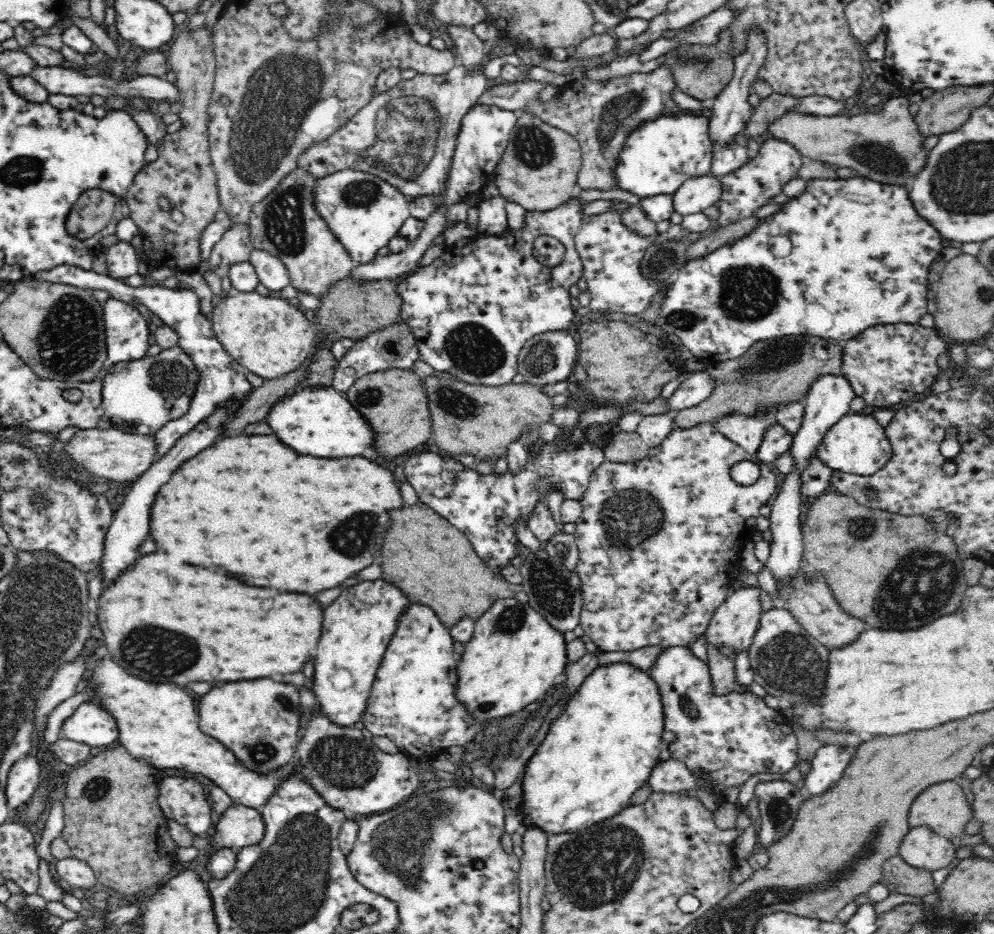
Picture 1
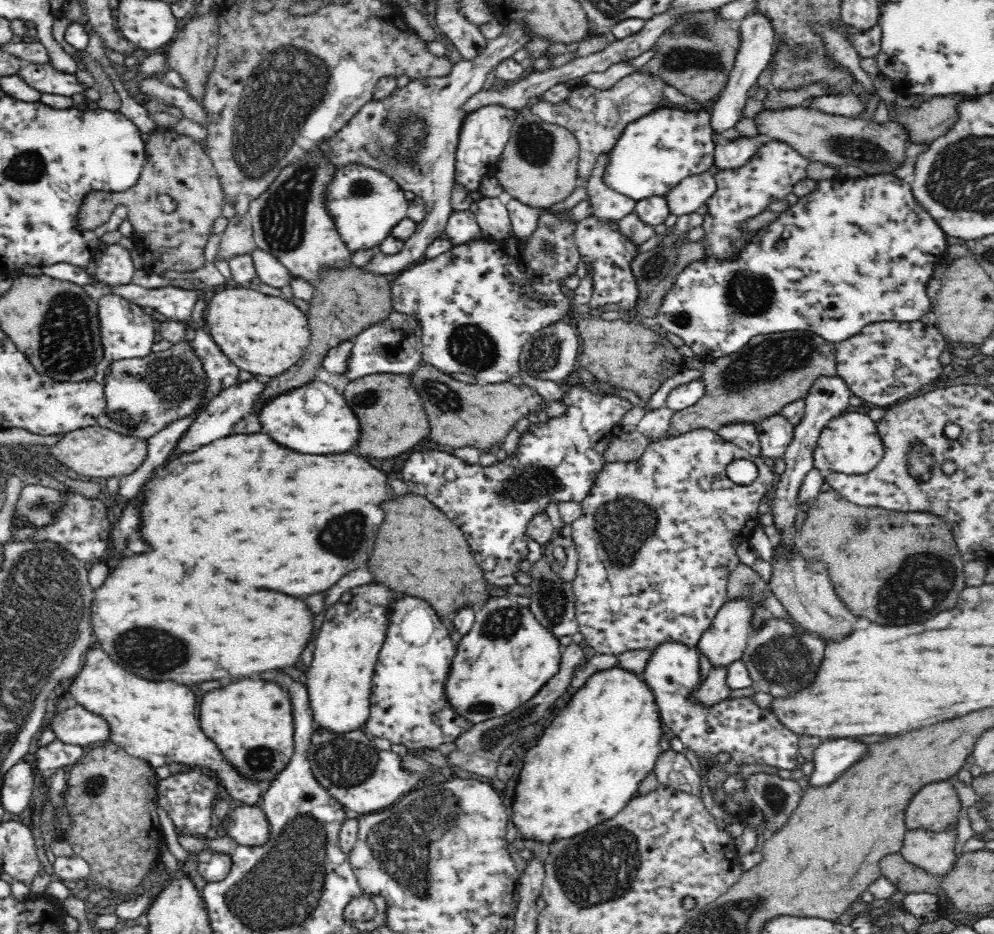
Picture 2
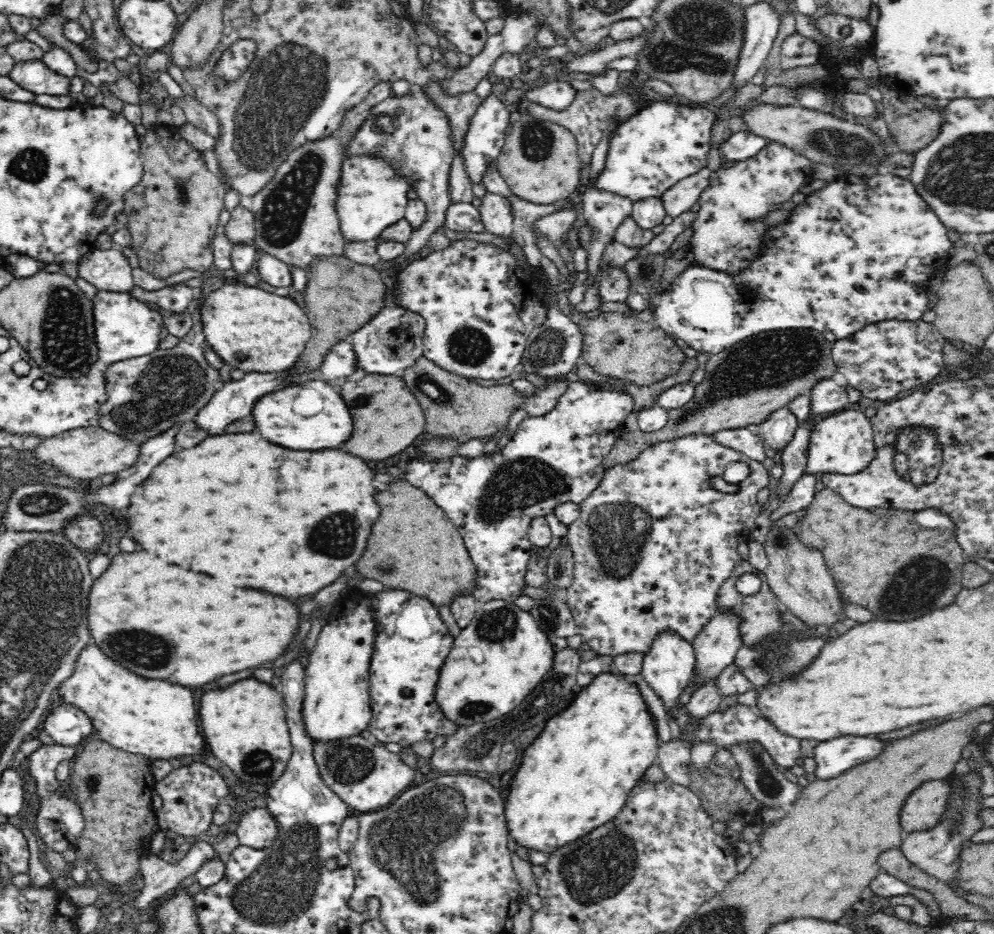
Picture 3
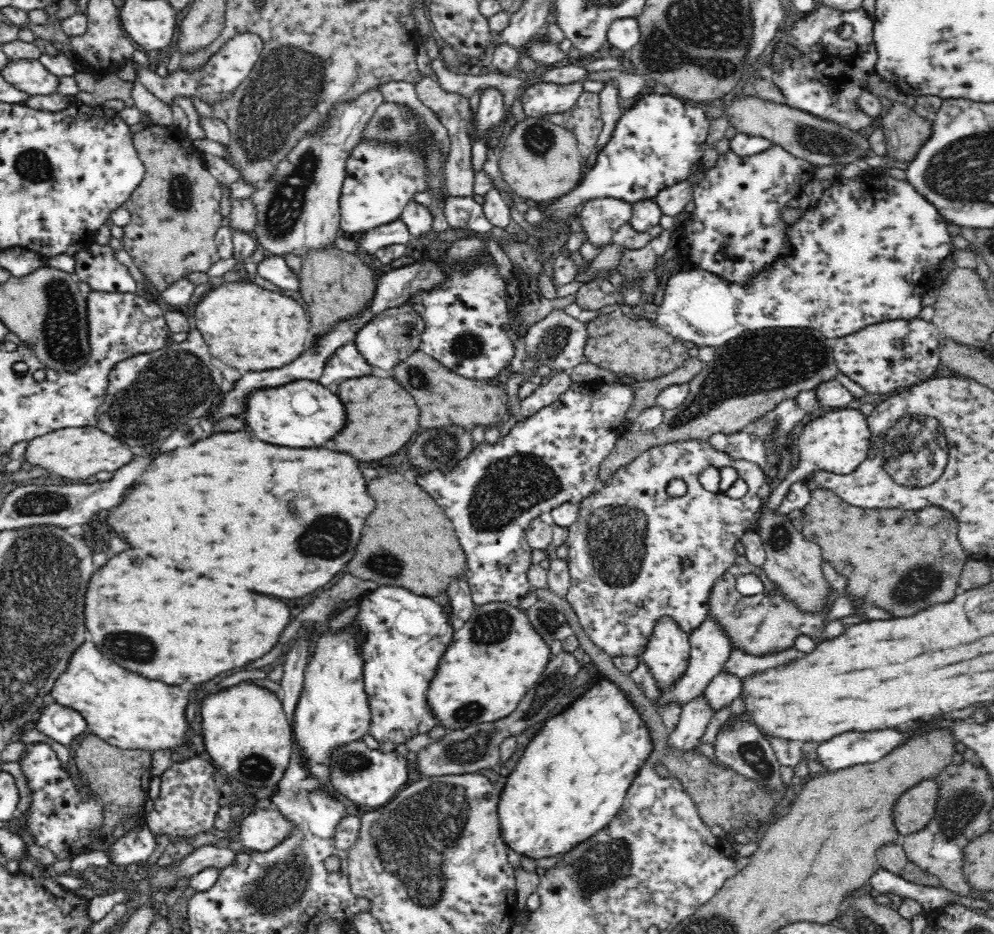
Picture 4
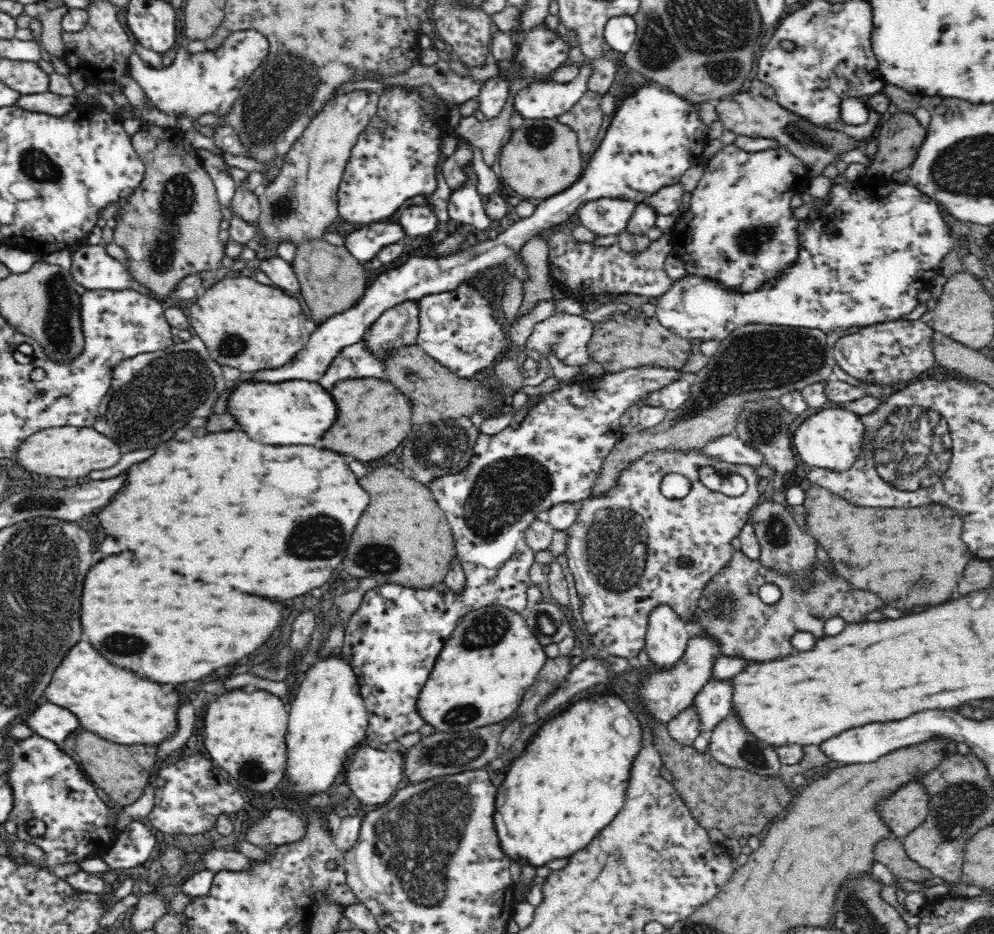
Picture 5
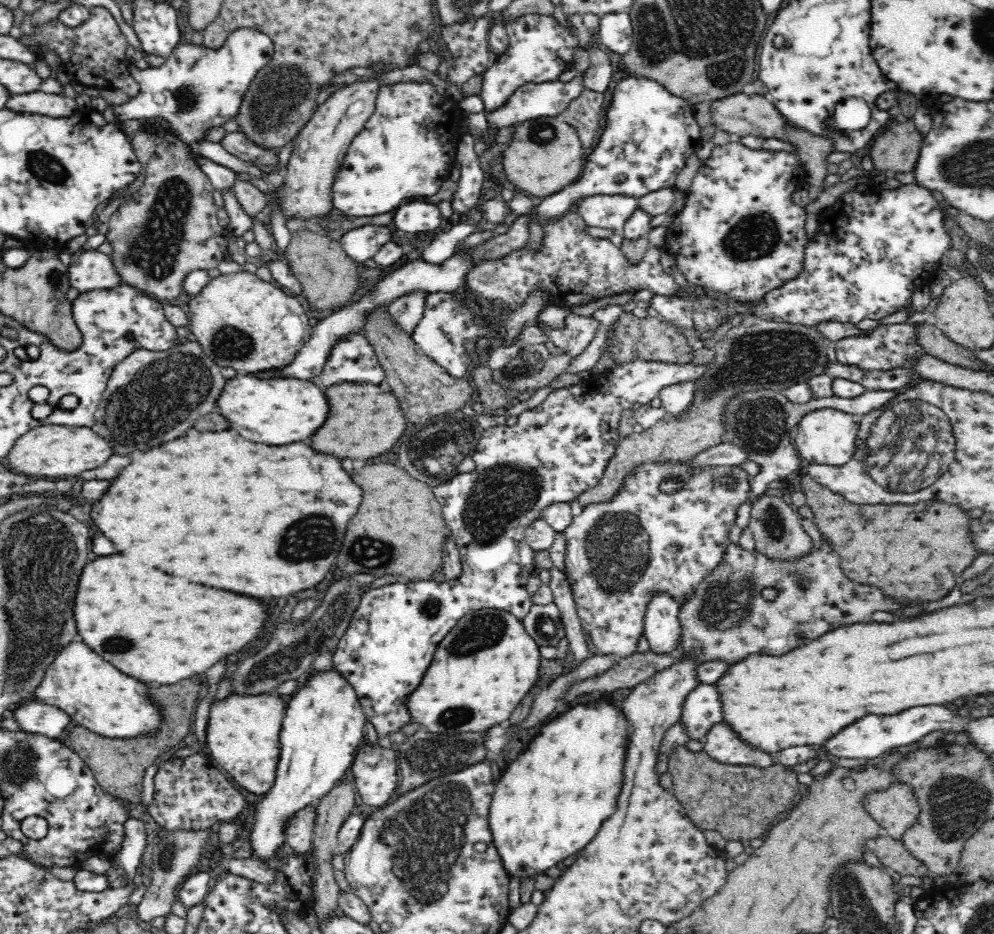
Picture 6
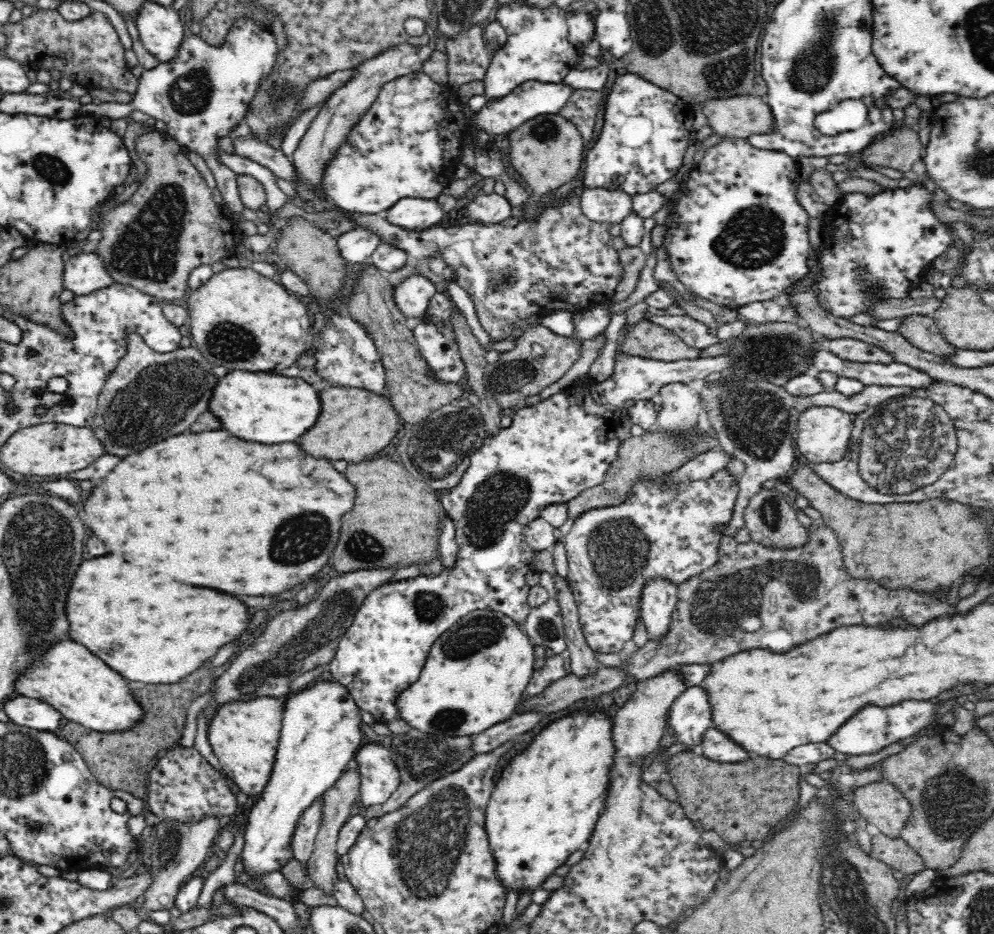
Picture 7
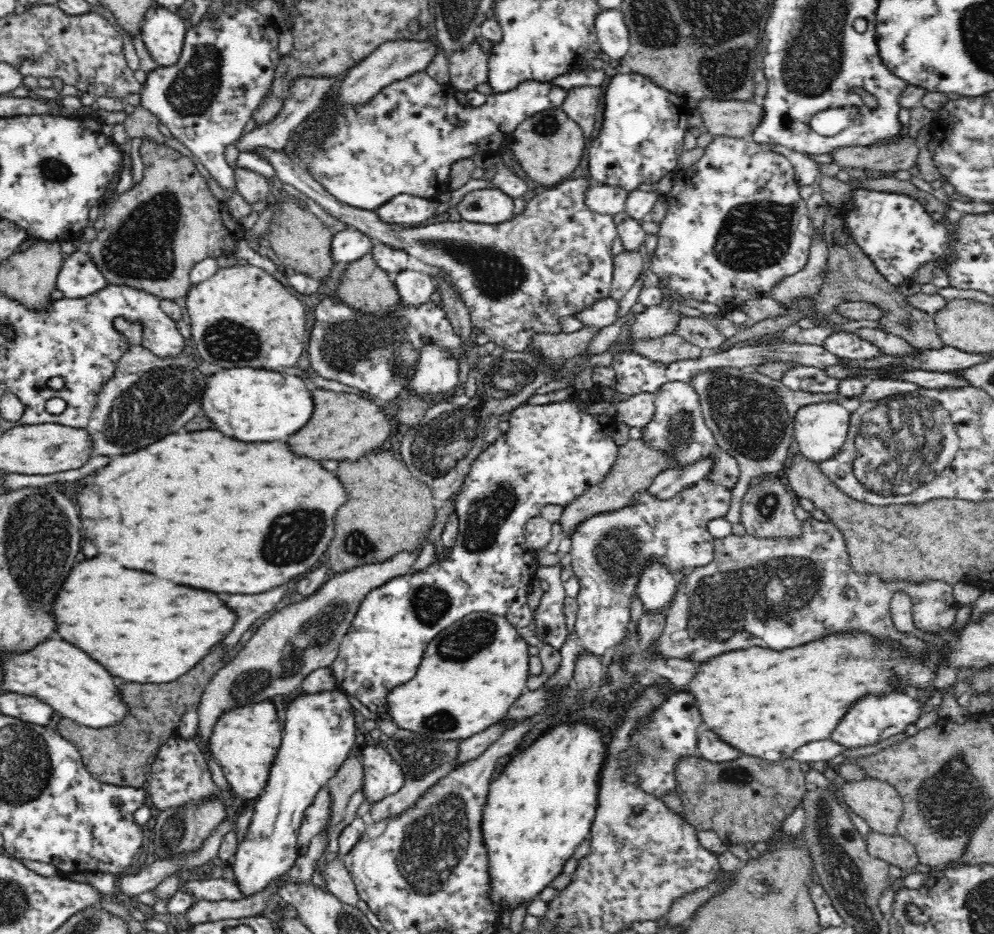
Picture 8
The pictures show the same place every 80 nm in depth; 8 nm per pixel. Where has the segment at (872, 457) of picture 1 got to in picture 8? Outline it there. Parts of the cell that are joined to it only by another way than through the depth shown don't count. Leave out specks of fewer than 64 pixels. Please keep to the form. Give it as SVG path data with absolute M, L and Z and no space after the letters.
M822 401L804 405L794 417L794 435L800 453L811 462L820 463L832 460L841 452L846 443L850 427L851 411L834 401Z

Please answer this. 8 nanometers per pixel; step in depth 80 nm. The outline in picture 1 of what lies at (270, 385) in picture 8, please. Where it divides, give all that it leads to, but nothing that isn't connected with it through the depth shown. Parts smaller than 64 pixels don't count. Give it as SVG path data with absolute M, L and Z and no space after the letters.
M316 385L303 388L293 395L285 395L270 410L268 424L274 430L274 434L294 448L300 454L316 456L316 458L350 458L350 456L364 456L366 450L374 448L374 432L368 426L368 422L362 418L362 414L346 400L346 394L340 394L334 387Z

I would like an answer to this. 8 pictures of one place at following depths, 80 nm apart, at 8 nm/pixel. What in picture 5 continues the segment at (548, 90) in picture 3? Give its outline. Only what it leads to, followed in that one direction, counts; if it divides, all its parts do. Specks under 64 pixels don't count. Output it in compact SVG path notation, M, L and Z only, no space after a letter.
M580 70L580 74L567 84L542 82L530 84L520 90L514 98L514 108L526 118L554 119L568 112L577 104L582 95L588 91L589 77Z

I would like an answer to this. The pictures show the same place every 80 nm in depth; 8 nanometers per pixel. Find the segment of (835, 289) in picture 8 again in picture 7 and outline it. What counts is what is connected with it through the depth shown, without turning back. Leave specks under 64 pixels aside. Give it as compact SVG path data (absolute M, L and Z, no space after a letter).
M929 315L907 316L897 330L915 347L927 353L950 358L958 350L943 337L935 320Z

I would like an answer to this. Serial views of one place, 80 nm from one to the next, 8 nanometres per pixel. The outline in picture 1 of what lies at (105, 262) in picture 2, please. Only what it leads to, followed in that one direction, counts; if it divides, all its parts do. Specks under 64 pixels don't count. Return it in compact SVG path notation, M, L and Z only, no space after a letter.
M119 240L104 253L109 276L112 278L128 278L128 276L138 273L140 258L130 240Z

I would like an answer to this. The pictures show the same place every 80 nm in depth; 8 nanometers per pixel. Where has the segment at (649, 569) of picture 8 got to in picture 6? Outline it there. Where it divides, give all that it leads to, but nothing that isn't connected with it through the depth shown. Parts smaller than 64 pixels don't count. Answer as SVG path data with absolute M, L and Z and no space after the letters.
M654 595L648 603L644 617L643 635L650 651L669 655L678 647L681 639L680 606L670 595Z

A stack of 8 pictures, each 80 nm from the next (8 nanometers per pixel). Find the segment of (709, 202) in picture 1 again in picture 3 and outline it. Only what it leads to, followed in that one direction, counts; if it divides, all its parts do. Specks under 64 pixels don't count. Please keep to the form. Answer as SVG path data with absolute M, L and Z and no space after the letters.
M706 167L692 176L679 180L664 192L661 199L667 216L676 218L690 211L690 208L698 202L700 195L710 186L710 177L711 171Z

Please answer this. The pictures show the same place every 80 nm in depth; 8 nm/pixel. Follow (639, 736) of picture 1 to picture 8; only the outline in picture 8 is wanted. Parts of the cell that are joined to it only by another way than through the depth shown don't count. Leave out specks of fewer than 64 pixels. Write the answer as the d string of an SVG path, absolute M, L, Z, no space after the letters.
M563 722L548 728L524 751L513 753L498 778L490 783L481 827L489 856L491 898L502 910L535 901L535 896L562 873L580 843L590 837L606 756L608 748L594 723Z

